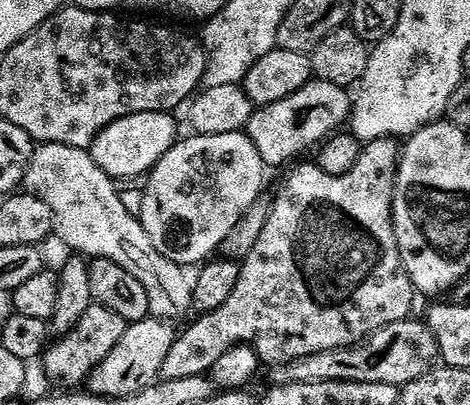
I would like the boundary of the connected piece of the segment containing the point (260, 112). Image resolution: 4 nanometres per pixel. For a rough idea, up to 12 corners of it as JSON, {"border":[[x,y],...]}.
{"border":[[314,80],[258,106],[247,127],[266,167],[350,121],[344,86]]}

